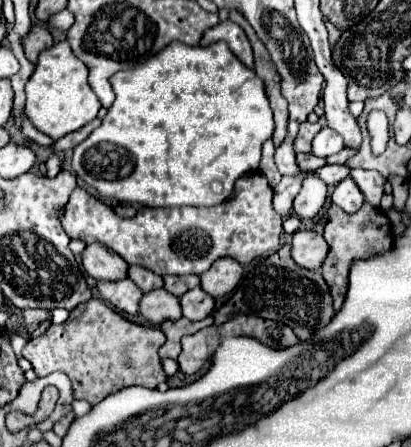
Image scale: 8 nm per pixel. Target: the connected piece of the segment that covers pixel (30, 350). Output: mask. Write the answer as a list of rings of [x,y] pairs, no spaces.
[[[91,298],[71,310],[65,324],[51,324],[45,334],[31,338],[23,348],[23,356],[33,364],[37,376],[65,372],[73,384],[73,396],[97,404],[119,388],[133,384],[155,388],[159,382],[167,380],[157,356],[163,340],[165,336],[159,326],[149,328],[129,322],[101,300]]]

